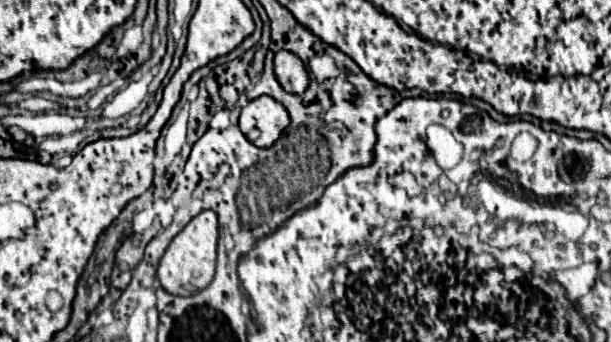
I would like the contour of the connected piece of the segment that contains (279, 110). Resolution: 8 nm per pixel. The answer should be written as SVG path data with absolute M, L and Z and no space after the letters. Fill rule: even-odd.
M267 95L249 101L239 117L239 127L243 135L257 147L271 147L287 125L287 109ZM253 127L259 131L257 137L253 137Z

